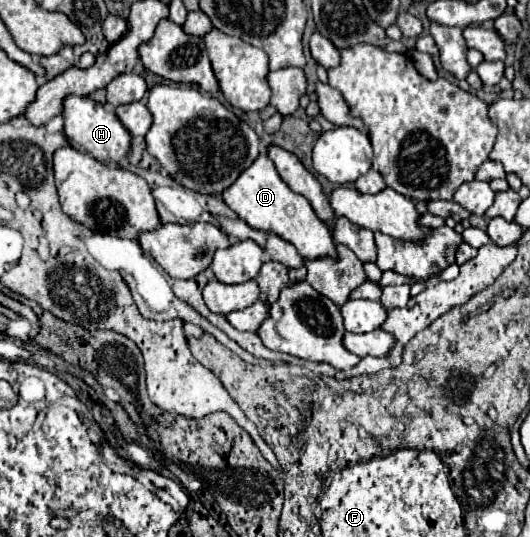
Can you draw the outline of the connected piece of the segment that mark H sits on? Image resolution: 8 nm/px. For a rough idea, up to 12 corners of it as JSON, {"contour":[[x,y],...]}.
{"contour":[[91,98],[63,100],[65,138],[119,162],[131,134]]}

